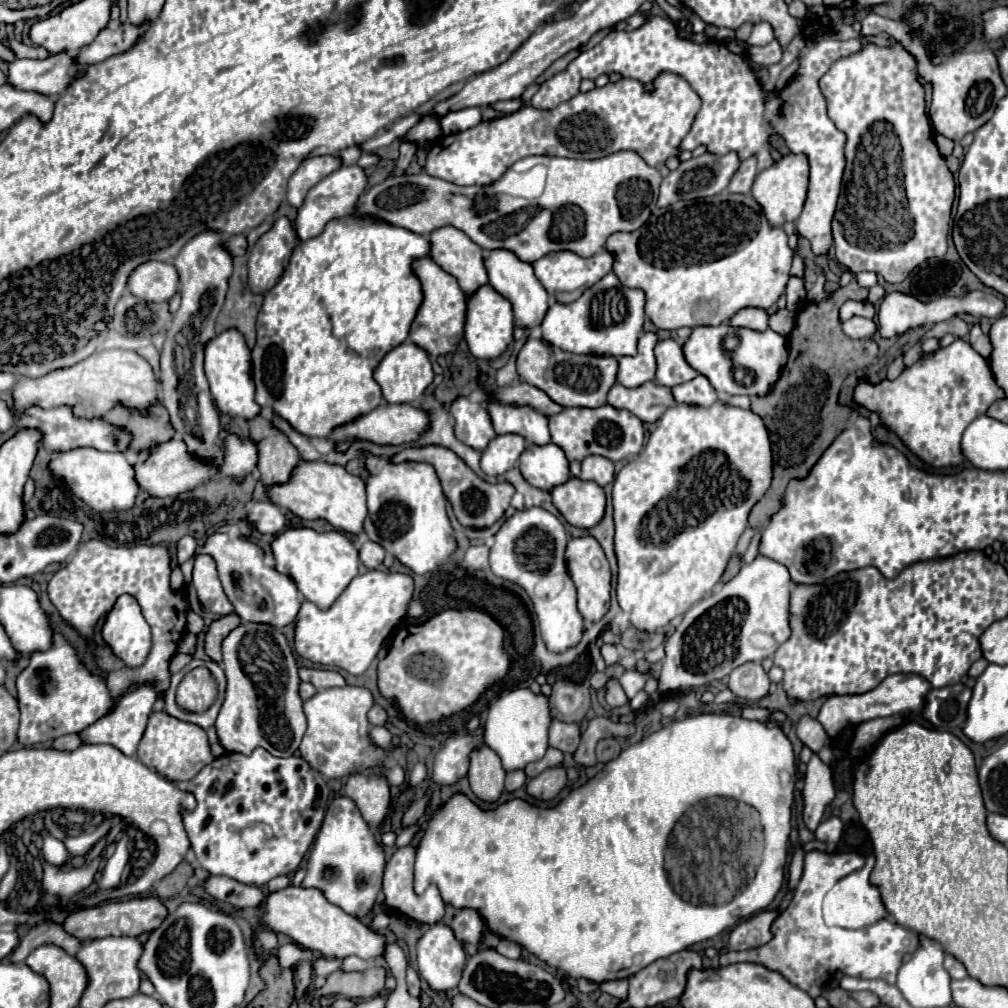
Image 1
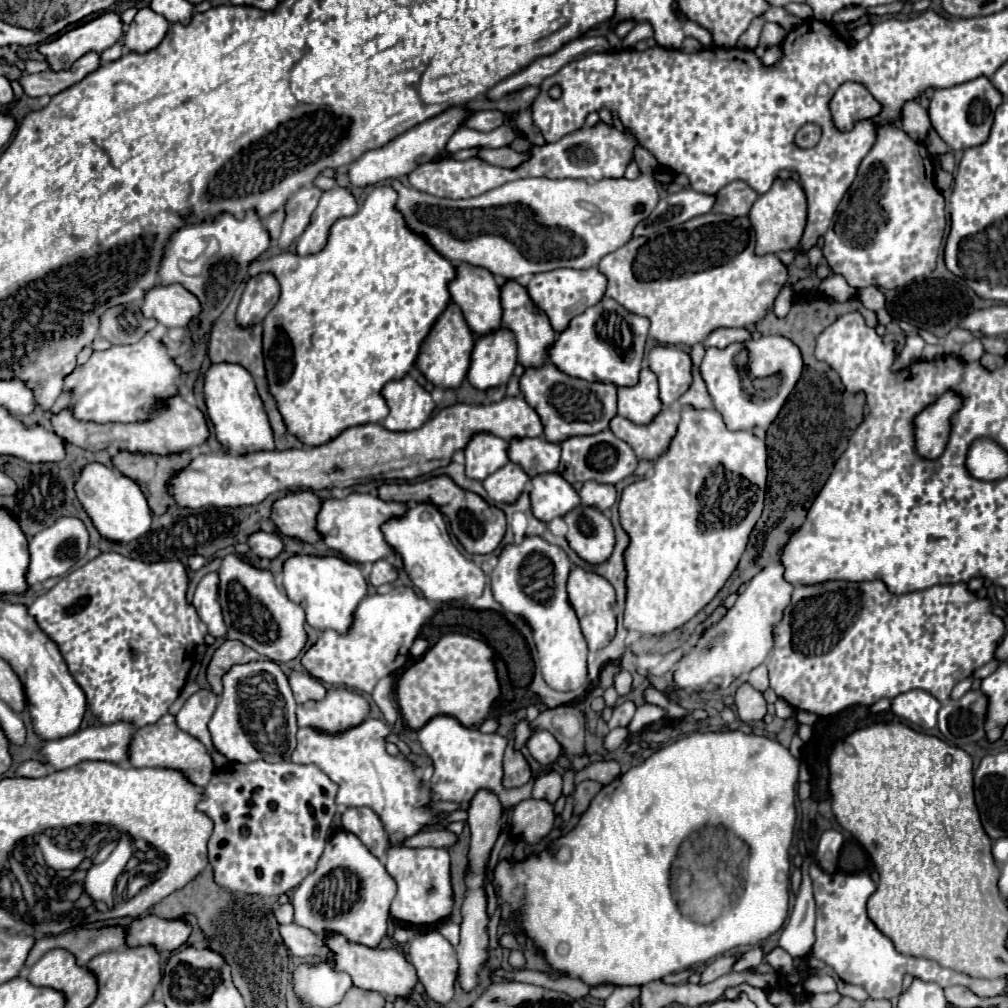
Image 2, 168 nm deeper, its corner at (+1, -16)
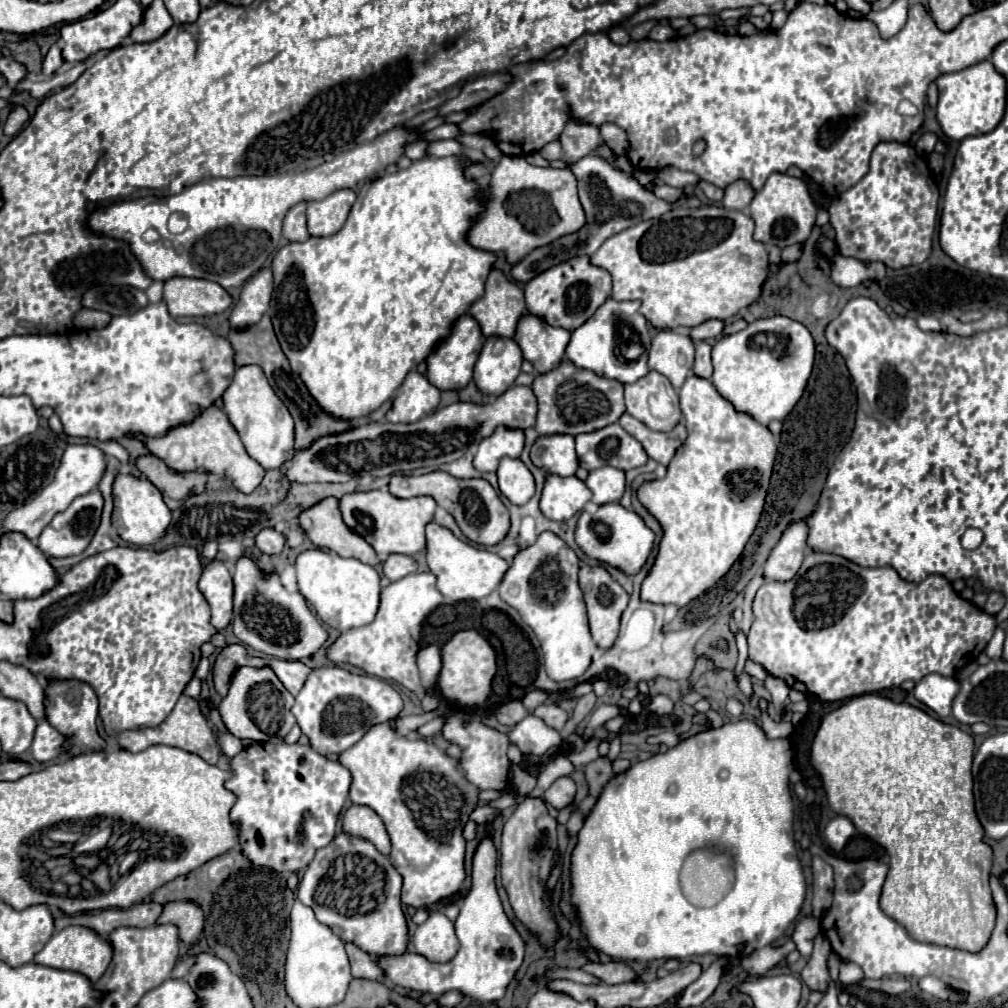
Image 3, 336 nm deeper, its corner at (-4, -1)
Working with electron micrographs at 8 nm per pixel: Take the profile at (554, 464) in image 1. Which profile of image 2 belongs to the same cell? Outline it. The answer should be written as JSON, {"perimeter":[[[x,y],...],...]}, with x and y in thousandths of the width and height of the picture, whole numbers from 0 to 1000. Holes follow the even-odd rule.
{"perimeter":[[[552,468],[528,474],[526,496],[530,512],[538,518],[546,518],[548,514],[560,512],[575,500],[573,488]]]}

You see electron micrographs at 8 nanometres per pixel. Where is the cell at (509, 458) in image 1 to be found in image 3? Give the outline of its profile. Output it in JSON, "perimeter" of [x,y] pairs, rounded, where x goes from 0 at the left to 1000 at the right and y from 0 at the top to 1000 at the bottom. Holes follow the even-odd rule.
{"perimeter":[[[503,453],[503,457],[497,457],[493,465],[493,473],[495,473],[497,489],[509,501],[521,501],[531,489],[529,471],[517,455],[507,457],[507,453]]]}

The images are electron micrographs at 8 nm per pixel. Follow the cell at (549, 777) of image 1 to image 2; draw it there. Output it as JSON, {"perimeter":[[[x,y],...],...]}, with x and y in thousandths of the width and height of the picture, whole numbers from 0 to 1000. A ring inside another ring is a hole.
{"perimeter":[[[518,794],[508,804],[506,827],[516,829],[524,837],[534,837],[550,819],[550,802],[542,794]]]}

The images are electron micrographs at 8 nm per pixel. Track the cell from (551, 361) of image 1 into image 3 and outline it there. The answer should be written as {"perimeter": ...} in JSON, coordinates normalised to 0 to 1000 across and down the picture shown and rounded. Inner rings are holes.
{"perimeter":[[[559,354],[551,366],[533,372],[527,386],[535,398],[535,410],[531,422],[535,432],[584,430],[610,420],[620,408],[618,380],[602,378],[602,374],[594,374],[582,366],[574,366],[566,362],[563,354]]]}

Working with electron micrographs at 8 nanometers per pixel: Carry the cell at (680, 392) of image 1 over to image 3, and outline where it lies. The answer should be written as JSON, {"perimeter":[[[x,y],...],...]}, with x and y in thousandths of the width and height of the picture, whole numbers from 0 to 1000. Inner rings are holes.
{"perimeter":[[[691,340],[689,346],[689,362],[688,362],[688,370],[691,374],[703,376],[707,372],[707,362],[705,362],[705,344],[701,340]]]}

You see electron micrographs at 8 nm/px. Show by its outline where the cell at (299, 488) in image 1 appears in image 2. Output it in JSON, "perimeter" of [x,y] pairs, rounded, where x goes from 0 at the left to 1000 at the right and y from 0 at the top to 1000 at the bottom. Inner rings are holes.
{"perimeter":[[[347,490],[341,496],[329,494],[319,498],[317,510],[315,510],[315,528],[321,532],[321,540],[335,550],[339,550],[343,556],[353,560],[373,558],[379,554],[385,554],[391,548],[389,542],[385,542],[379,520],[383,520],[391,512],[401,512],[405,506],[405,500],[393,500],[393,498],[381,498],[377,494],[371,494],[369,490]]]}

